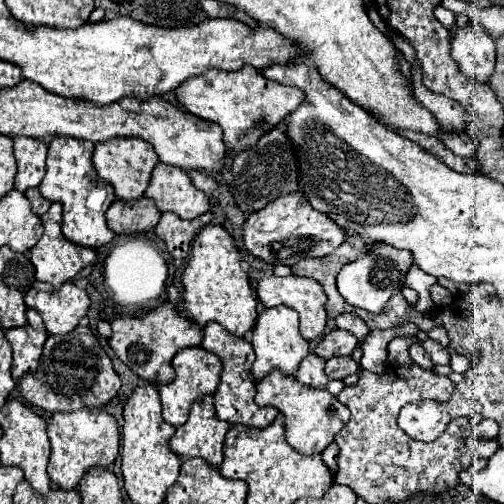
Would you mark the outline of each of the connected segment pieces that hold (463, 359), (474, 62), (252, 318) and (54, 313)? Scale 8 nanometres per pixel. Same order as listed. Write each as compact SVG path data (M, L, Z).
M450 351L450 355L452 355L452 359L450 359L450 367L452 367L452 371L456 371L456 373L466 373L472 365L478 363L477 351L474 353L474 356L456 355L454 351Z
M472 21L464 29L454 25L450 29L450 37L452 59L472 81L486 83L496 63L494 39L478 23Z
M206 225L194 245L188 267L182 275L184 285L184 311L200 327L210 321L220 323L230 333L244 337L256 323L258 299L250 285L248 273L240 267L242 255L236 247L234 237L222 225Z
M36 281L24 295L24 303L40 311L46 331L52 335L70 333L90 307L90 297L74 281L66 281L60 289L52 289L48 283Z

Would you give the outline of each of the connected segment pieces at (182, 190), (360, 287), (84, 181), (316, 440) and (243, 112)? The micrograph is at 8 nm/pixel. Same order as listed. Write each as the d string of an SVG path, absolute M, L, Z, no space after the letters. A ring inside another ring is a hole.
M158 163L154 167L150 185L144 195L154 199L162 213L172 211L182 219L194 219L206 213L210 205L208 197L194 187L186 171L166 163Z
M376 243L376 247L370 247L364 251L356 261L346 263L338 273L338 291L340 295L356 307L362 307L370 313L384 311L388 299L392 297L392 291L400 291L404 287L404 277L412 265L412 255L404 249L388 247L388 243Z
M56 135L52 139L52 143L48 145L46 175L38 189L46 199L62 203L62 207L64 207L64 221L62 221L64 237L76 245L96 249L100 245L106 245L114 237L114 233L106 225L104 215L106 215L106 209L110 207L110 203L116 199L116 195L114 195L112 187L108 183L104 183L106 201L102 205L98 205L98 209L88 207L88 195L92 193L92 187L98 183L96 169L92 167L92 151L94 151L94 143L88 143L82 139L68 139L66 135Z
M272 371L272 375L264 377L258 383L258 393L254 399L258 405L274 405L286 417L286 439L288 443L302 455L322 453L334 435L348 423L350 411L332 395L328 389L312 389L300 387L294 375L280 375L280 371Z
M242 67L240 71L210 69L196 75L176 89L176 97L192 115L220 123L230 151L244 151L254 147L264 133L284 119L284 115L290 115L302 103L304 91L298 87L272 83L272 79L264 77L256 67Z

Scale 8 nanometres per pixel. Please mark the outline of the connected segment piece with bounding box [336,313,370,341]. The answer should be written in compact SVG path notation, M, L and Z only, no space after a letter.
M342 313L336 317L336 325L340 329L346 329L350 333L354 333L358 337L358 341L364 341L364 337L368 335L370 327L358 317L358 315L352 315L352 313Z

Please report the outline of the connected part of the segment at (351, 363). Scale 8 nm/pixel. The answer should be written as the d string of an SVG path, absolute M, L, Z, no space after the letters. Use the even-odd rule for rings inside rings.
M332 357L326 361L326 375L330 379L344 379L346 375L356 373L358 363L352 357Z

